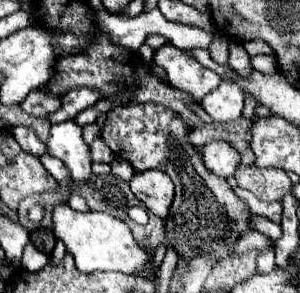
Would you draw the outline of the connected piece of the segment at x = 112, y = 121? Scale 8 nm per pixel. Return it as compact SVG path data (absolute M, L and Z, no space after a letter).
M130 105L114 107L106 113L102 137L114 155L118 159L126 159L136 171L158 169L174 181L174 201L168 217L164 219L164 231L168 239L166 247L174 249L182 259L188 261L194 257L210 257L214 263L218 263L234 255L230 245L238 241L242 233L254 231L254 225L250 223L252 211L240 197L236 197L226 181L206 171L200 153L190 149L186 131L188 129L168 109L158 105Z

